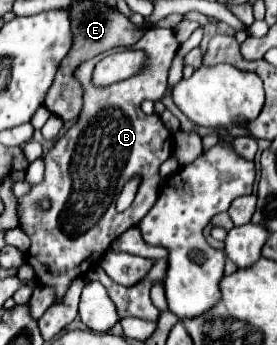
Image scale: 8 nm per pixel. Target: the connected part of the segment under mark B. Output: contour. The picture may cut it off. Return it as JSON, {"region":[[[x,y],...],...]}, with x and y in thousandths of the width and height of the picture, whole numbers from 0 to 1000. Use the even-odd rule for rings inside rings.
{"region":[[[545,81],[480,133],[480,145],[509,145],[531,162],[523,197],[495,220],[401,249],[343,249],[329,238],[336,197],[365,168],[379,168],[379,157],[300,180],[271,209],[307,255],[300,319],[235,394],[213,394],[199,423],[155,452],[155,528],[119,533],[112,551],[69,574],[69,661],[112,696],[97,765],[119,771],[141,823],[199,841],[199,875],[220,875],[242,829],[329,777],[329,748],[336,771],[357,771],[408,696],[451,667],[495,655],[574,568],[588,533],[574,481],[617,452],[625,394],[574,336],[516,330],[509,296],[574,290],[588,278],[603,255],[603,203],[639,139],[646,116],[617,81]],[[487,504],[516,510],[495,568],[451,614],[422,614],[415,580],[451,528]],[[148,574],[191,586],[184,609],[141,609]]]}

